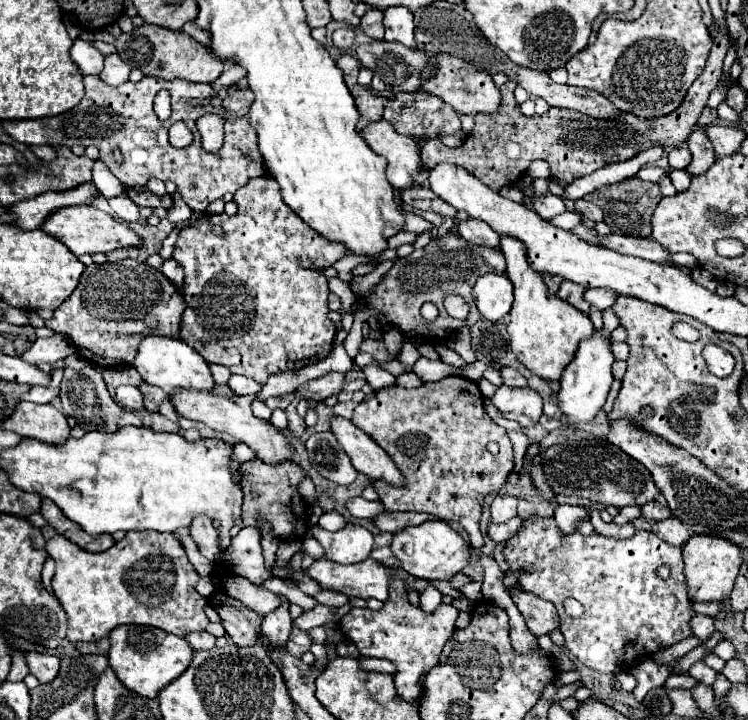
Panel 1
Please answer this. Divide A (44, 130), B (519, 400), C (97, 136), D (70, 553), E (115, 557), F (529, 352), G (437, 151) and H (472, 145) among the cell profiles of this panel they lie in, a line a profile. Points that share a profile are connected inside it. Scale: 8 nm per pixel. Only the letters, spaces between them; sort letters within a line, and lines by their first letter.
A C
B
D E
F
G H

